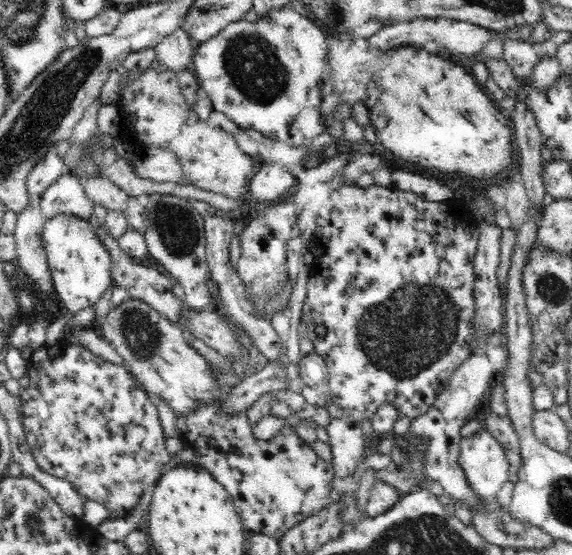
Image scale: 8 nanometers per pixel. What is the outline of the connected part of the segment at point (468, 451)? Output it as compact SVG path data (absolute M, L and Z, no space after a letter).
M487 430L461 439L458 463L476 494L486 499L506 495L509 487L507 455Z

